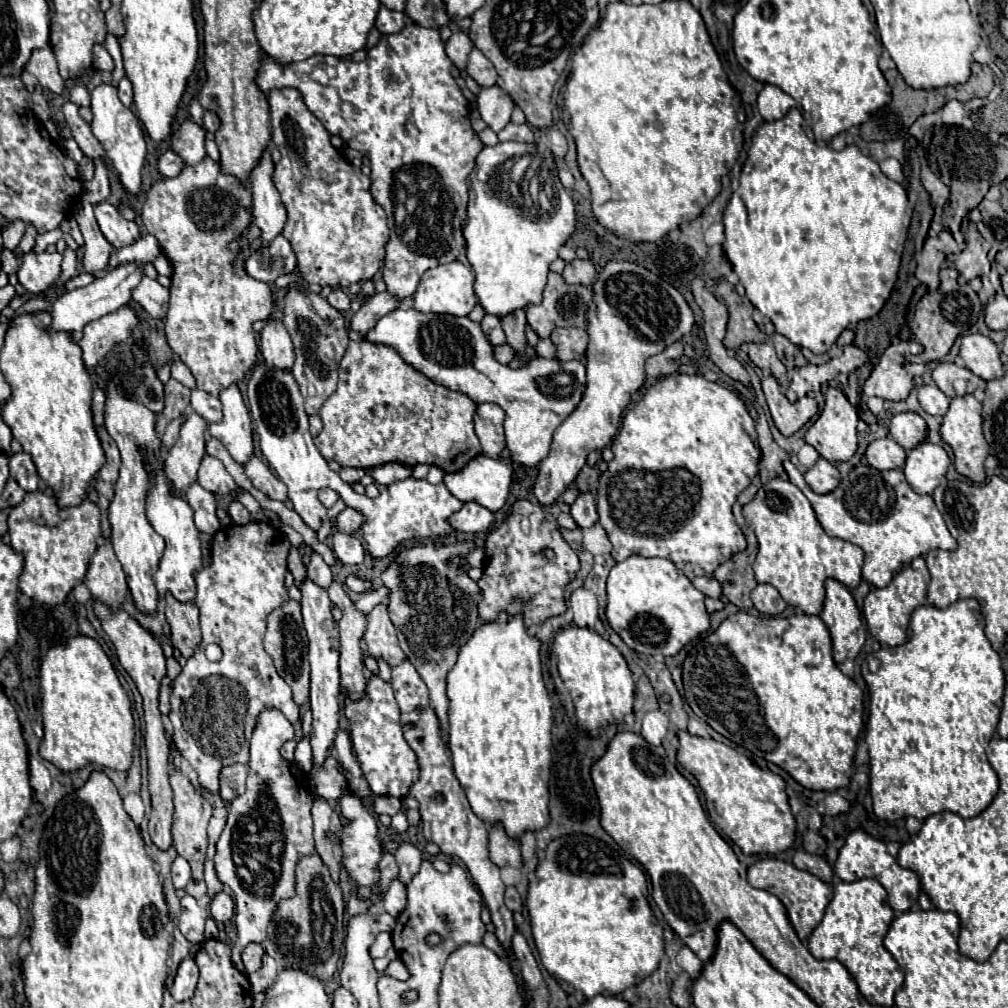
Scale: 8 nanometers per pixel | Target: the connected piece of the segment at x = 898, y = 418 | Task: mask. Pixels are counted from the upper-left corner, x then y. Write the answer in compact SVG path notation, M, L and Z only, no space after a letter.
M917 412L895 414L889 424L889 434L909 452L927 438L927 422Z

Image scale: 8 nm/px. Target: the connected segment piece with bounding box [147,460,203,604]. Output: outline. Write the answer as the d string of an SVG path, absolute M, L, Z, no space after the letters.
M159 460L159 466L153 464L151 468L157 470L155 482L151 486L151 492L147 496L147 518L155 532L163 536L165 540L165 552L159 562L159 570L155 572L155 586L159 596L163 598L167 592L171 592L179 602L191 602L195 600L195 578L193 574L203 568L201 562L201 542L199 542L199 530L193 524L193 510L187 506L187 500L171 496L169 484L163 474L163 466Z

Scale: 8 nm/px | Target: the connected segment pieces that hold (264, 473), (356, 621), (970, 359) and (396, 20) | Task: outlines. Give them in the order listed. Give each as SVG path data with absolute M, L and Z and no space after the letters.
M251 456L251 460L245 464L245 472L249 476L249 480L253 482L255 488L259 488L261 492L265 492L269 498L273 500L281 500L285 502L287 496L287 486L271 472L271 468L257 456Z
M333 582L327 592L329 592L329 598L343 612L343 618L339 620L340 684L343 684L343 688L347 690L353 690L355 698L359 698L365 688L361 638L367 630L367 614L355 608L355 602L347 596L341 584Z
M967 334L961 340L961 358L965 366L983 380L1001 378L1003 364L999 358L997 344L983 334Z
M381 6L377 20L375 20L375 26L381 34L397 34L399 30L405 28L405 18L407 16L403 12L395 12L395 10Z

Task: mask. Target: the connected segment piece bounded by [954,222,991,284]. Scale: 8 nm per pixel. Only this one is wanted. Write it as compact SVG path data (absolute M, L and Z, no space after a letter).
M969 223L965 239L965 250L957 254L954 260L959 272L959 284L966 284L974 278L988 275L991 269L988 259L989 247L982 245L984 239L978 232L975 223Z

